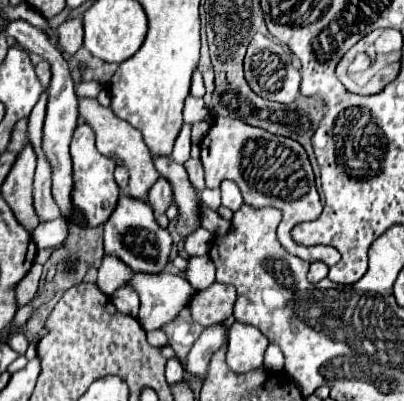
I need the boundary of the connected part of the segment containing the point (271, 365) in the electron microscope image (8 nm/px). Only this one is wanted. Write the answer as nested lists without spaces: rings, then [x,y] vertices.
[[[270,343],[268,349],[266,349],[266,359],[264,359],[264,365],[268,367],[268,370],[272,372],[279,372],[284,366],[284,355],[280,351],[278,345]]]

